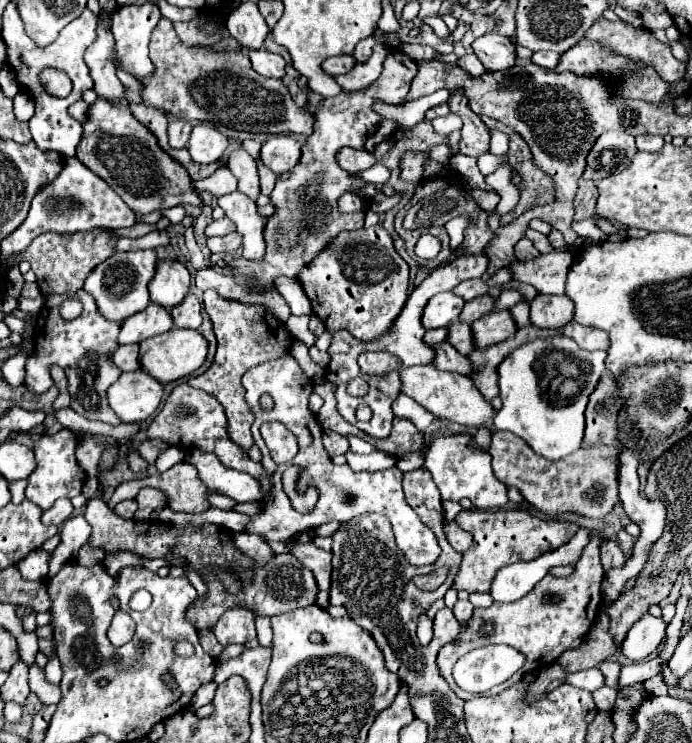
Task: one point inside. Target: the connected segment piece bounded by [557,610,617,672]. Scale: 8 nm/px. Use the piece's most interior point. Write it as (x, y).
(598, 645)

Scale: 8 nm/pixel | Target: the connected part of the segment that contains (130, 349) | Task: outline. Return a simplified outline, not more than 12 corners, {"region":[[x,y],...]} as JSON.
{"region":[[139,344],[119,346],[113,362],[123,370],[139,370]]}

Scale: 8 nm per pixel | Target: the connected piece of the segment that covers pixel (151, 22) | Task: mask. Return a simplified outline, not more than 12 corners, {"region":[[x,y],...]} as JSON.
{"region":[[155,4],[121,6],[112,16],[117,57],[135,76],[153,72],[149,36]]}

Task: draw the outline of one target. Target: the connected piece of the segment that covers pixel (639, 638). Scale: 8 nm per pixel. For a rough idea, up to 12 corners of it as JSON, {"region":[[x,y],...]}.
{"region":[[645,614],[627,632],[619,652],[637,662],[665,638],[663,618]]}

